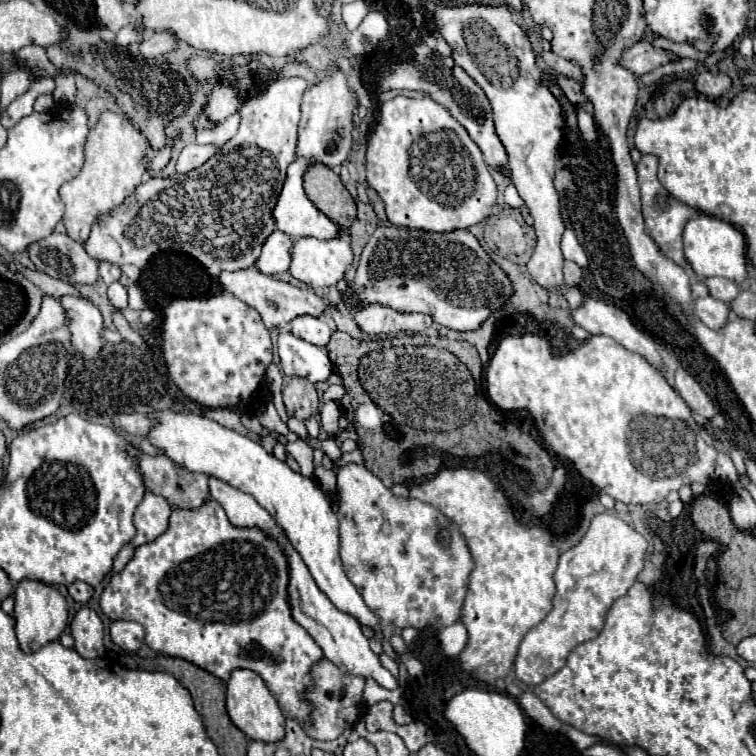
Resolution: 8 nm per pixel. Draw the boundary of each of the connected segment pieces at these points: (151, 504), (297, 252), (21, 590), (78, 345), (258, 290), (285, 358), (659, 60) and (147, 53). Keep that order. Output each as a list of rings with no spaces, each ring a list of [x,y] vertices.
[[[146,492],[142,504],[134,512],[136,536],[130,540],[130,546],[138,548],[142,544],[154,542],[168,528],[170,512],[172,512],[172,508],[162,496]]]
[[[298,238],[292,246],[292,278],[312,286],[330,288],[350,268],[352,250],[344,238],[320,240],[320,238]]]
[[[22,580],[14,592],[14,620],[16,620],[16,638],[22,652],[36,652],[44,644],[58,640],[64,628],[68,626],[68,604],[66,598],[56,592],[52,586],[36,580]]]
[[[68,294],[58,300],[66,312],[68,330],[71,332],[74,348],[88,358],[94,358],[104,344],[104,340],[100,338],[100,330],[102,330],[100,310],[84,296]]]
[[[254,266],[244,268],[244,270],[236,270],[236,272],[220,272],[218,280],[220,280],[224,290],[232,292],[236,298],[246,302],[254,310],[258,310],[258,314],[262,316],[262,320],[264,320],[264,324],[268,328],[276,328],[280,324],[286,324],[286,322],[290,322],[290,320],[294,320],[296,316],[302,316],[302,314],[318,316],[324,310],[322,298],[318,298],[310,288],[302,290],[302,288],[296,288],[296,286],[292,286],[288,282],[274,280],[270,276],[264,276]]]
[[[282,328],[278,330],[278,358],[286,376],[308,378],[310,382],[324,382],[334,368],[326,348],[308,344]]]
[[[640,40],[636,46],[628,48],[622,54],[620,62],[626,68],[630,68],[636,76],[642,76],[642,74],[648,74],[648,72],[656,70],[662,64],[670,64],[670,62],[678,62],[678,60],[680,60],[678,54],[674,54],[670,50],[656,48],[648,40]]]
[[[150,32],[140,42],[138,56],[144,58],[144,60],[158,58],[158,56],[170,52],[172,48],[176,48],[176,44],[178,44],[178,40],[174,36],[170,36],[168,32]]]

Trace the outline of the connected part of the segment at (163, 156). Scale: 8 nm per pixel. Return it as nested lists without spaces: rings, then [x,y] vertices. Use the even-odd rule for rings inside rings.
[[[166,144],[162,150],[158,150],[158,152],[156,152],[156,156],[154,156],[154,158],[152,158],[152,162],[150,162],[150,170],[160,172],[162,168],[166,168],[168,160],[170,160],[170,144]]]

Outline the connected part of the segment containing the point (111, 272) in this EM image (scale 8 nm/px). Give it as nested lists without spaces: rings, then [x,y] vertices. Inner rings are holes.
[[[100,262],[100,278],[106,284],[112,284],[120,278],[120,268],[114,266],[114,264],[108,264],[108,262]]]

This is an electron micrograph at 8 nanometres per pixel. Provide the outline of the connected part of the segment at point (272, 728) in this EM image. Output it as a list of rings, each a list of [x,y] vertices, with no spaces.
[[[236,668],[230,672],[230,678],[226,680],[226,710],[230,720],[252,740],[278,742],[284,738],[284,714],[270,688],[252,670]]]

